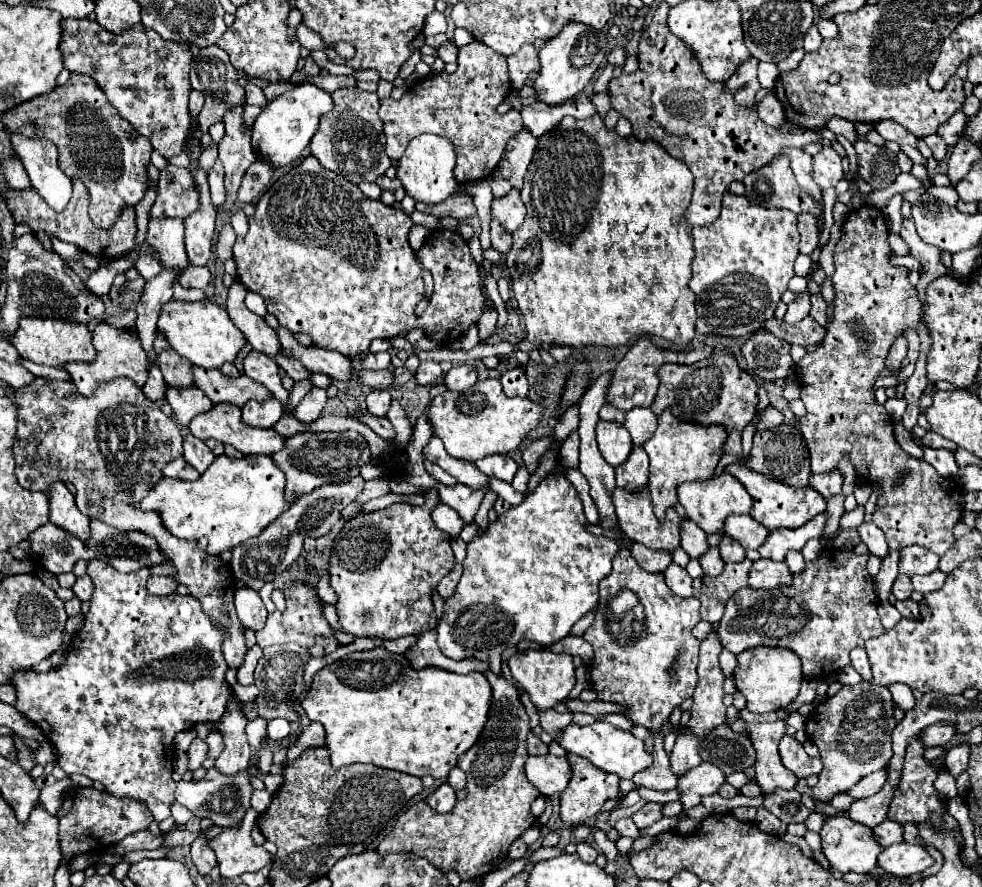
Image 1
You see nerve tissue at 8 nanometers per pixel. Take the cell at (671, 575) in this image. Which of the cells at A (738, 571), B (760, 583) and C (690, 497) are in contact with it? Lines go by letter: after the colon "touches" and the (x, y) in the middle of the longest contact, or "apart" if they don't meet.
A: touches (692, 588)
B: apart
C: apart

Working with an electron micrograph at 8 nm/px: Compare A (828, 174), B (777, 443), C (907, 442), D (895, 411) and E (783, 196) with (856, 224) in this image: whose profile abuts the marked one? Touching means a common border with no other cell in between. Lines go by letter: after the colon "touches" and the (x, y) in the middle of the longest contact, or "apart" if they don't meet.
A: apart
B: touches (806, 446)
C: touches (902, 447)
D: touches (887, 412)
E: apart

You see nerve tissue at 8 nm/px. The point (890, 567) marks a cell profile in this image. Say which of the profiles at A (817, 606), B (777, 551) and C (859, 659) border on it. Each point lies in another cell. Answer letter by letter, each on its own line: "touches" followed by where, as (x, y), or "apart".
A: touches (874, 590)
B: apart
C: apart

